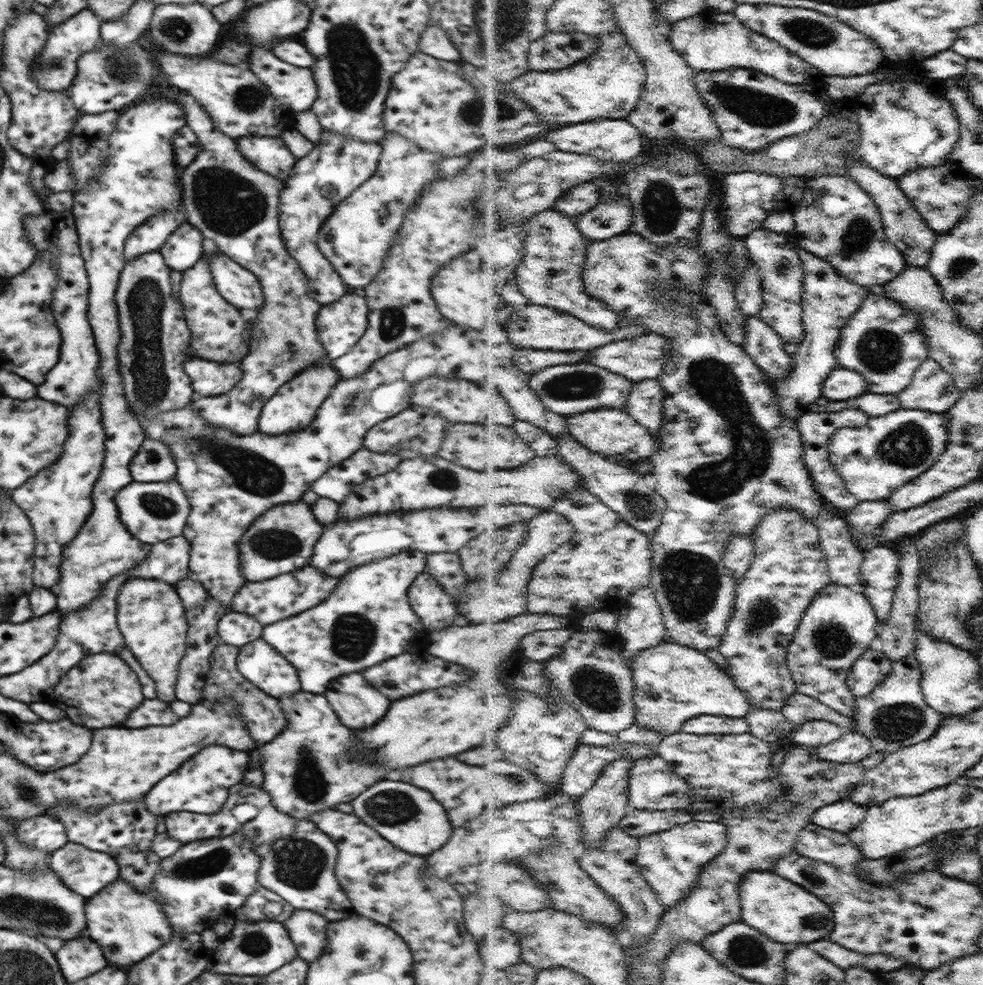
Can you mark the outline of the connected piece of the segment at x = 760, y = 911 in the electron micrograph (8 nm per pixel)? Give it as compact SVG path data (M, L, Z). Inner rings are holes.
M754 870L746 875L742 886L744 920L770 934L774 940L802 945L830 938L835 931L835 909L811 889L802 888L800 884L788 880L788 877L780 876L780 873Z

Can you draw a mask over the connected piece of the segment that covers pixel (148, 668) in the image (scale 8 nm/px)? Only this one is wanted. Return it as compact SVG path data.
M132 577L119 588L117 597L117 623L127 647L141 667L155 682L157 696L167 703L174 702L177 668L185 651L187 637L186 608L175 587L161 580Z

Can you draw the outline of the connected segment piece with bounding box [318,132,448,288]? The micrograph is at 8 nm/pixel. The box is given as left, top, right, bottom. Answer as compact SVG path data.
M386 132L385 137L381 140L381 157L379 160L379 166L376 169L376 172L366 181L364 184L361 184L348 198L345 198L343 201L340 201L334 208L333 211L331 212L331 215L324 221L324 224L322 224L321 229L320 229L320 236L318 236L318 249L320 249L320 253L322 255L326 256L326 259L332 263L332 267L336 270L336 273L341 277L341 280L344 281L348 286L351 286L353 288L356 287L362 287L365 288L367 284L370 284L372 281L376 280L376 276L378 276L378 272L381 272L382 270L382 264L384 264L384 260L386 260L386 255L388 255L388 252L390 252L390 248L392 248L392 244L394 244L394 240L396 240L396 237L399 235L399 230L401 228L401 224L403 223L404 220L404 215L405 212L411 208L411 206L416 202L416 199L421 195L421 192L424 190L424 187L430 182L430 181L435 181L438 179L442 179L443 176L442 174L439 173L437 170L437 166L435 166L435 162L437 160L443 159L444 157L448 156L442 156L441 152L426 152L425 150L422 150L417 146L417 144L414 144L413 142L410 142L407 138L404 138L403 136L400 136L399 134L394 134L393 132Z

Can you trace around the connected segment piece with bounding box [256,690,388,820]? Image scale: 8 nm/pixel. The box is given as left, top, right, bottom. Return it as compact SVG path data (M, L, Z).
M298 691L292 694L283 694L277 698L279 705L288 721L288 728L276 735L276 738L268 744L259 745L256 749L261 756L261 768L264 774L263 788L272 796L272 804L298 820L308 818L312 812L320 812L324 808L334 808L336 804L350 802L370 786L374 786L380 780L386 780L386 768L376 766L372 762L358 762L356 750L358 740L340 720L336 718L332 705L322 694L310 694L306 691Z

